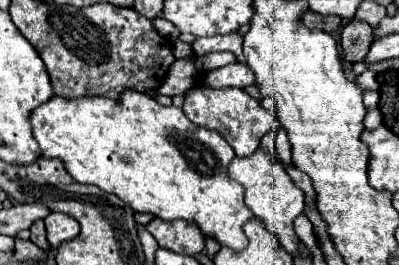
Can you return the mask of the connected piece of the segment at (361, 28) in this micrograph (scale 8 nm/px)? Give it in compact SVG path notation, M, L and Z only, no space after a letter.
M351 20L341 32L341 56L345 62L363 62L373 42L373 28L367 22Z

